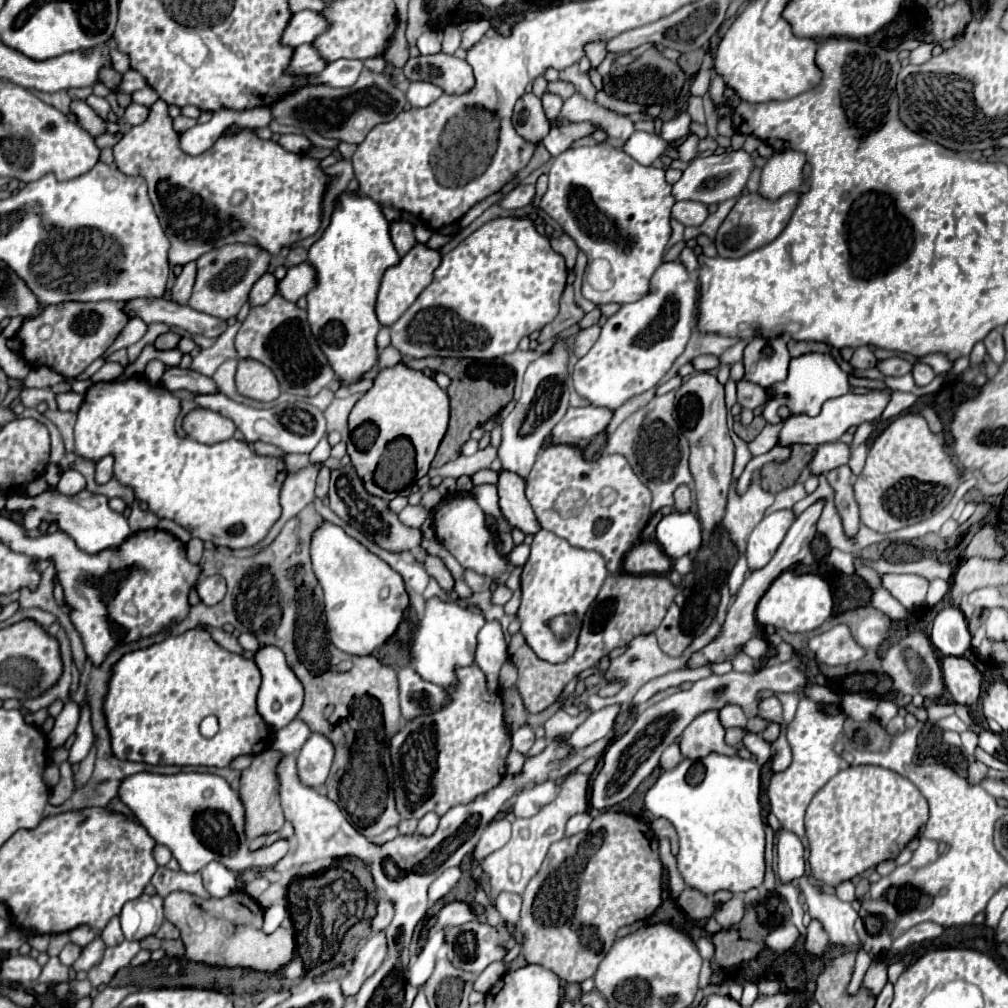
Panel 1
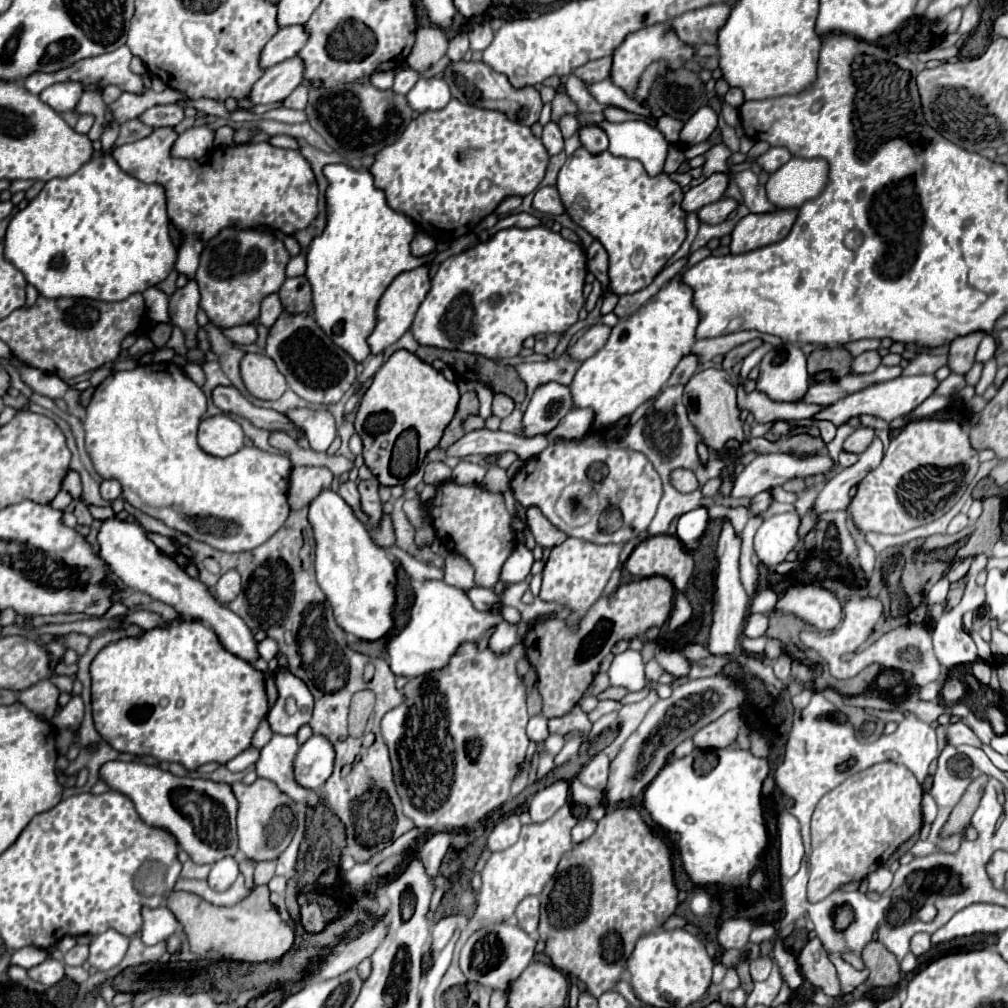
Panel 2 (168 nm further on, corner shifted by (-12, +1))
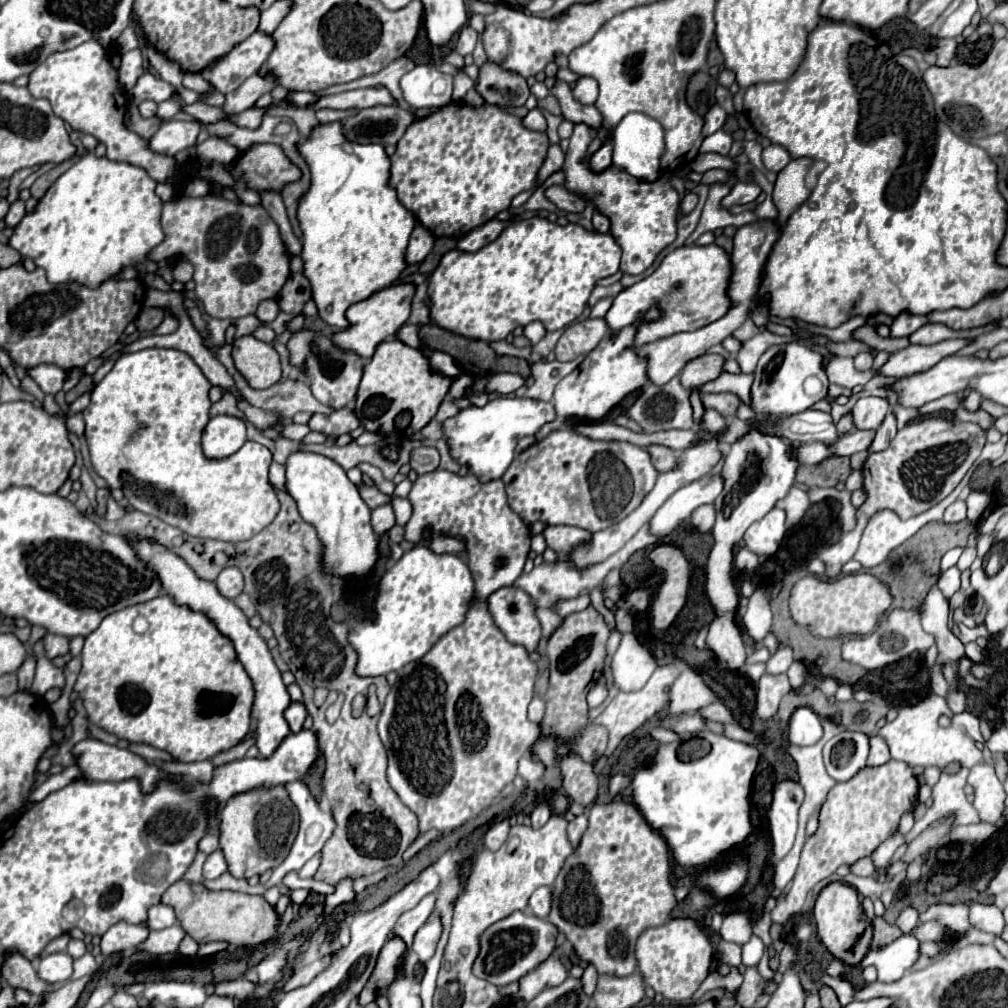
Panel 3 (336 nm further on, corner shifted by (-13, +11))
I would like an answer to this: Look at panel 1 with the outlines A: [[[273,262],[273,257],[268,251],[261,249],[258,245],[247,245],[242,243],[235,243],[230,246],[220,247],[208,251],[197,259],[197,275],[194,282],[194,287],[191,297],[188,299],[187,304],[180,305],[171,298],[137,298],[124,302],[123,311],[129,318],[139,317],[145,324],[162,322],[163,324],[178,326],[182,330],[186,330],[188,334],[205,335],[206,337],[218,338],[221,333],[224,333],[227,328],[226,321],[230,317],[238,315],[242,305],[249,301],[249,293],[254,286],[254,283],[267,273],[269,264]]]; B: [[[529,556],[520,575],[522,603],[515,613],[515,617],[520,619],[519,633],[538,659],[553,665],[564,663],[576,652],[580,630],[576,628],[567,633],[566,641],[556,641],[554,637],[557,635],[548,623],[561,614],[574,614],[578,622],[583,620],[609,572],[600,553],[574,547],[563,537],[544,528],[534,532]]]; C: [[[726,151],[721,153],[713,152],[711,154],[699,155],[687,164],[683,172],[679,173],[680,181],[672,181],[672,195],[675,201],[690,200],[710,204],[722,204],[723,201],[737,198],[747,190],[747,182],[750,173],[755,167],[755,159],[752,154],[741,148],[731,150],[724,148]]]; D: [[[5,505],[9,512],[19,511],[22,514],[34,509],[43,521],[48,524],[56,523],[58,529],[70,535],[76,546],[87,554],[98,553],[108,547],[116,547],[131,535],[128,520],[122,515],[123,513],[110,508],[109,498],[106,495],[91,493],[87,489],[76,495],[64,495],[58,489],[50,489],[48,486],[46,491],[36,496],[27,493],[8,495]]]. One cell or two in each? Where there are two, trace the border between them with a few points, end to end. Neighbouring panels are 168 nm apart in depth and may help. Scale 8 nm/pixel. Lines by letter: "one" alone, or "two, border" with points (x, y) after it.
A: two, border (187, 304), (197, 310), (226, 320)
B: one
C: one
D: one

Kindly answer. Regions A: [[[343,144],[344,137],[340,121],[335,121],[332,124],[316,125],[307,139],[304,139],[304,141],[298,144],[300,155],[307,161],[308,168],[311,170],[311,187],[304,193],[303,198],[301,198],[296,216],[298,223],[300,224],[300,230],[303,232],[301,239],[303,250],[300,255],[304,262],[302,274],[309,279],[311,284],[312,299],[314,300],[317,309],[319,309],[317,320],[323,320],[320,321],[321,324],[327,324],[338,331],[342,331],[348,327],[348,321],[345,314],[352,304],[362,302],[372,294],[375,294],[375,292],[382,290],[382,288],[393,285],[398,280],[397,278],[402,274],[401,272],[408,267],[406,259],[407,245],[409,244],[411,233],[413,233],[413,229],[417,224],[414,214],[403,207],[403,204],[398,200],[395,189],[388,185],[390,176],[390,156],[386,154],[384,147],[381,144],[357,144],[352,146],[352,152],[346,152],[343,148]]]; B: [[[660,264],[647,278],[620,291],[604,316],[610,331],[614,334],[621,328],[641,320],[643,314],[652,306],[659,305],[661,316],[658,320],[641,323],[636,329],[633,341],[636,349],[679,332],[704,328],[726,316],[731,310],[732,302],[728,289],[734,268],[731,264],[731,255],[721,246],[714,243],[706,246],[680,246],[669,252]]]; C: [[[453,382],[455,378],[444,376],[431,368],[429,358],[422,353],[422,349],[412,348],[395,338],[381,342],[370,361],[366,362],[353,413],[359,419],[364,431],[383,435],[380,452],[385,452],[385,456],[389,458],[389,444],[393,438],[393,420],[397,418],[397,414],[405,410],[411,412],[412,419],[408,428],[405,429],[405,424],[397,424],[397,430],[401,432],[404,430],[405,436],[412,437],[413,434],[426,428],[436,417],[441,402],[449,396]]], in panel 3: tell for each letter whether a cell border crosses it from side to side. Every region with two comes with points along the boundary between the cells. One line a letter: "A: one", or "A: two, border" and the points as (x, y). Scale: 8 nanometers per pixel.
A: one
B: one
C: one

